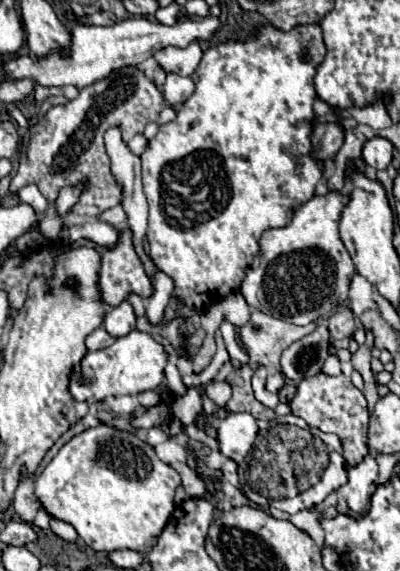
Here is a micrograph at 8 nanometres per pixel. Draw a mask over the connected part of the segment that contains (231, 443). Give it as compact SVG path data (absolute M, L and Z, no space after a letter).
M231 412L225 420L217 420L217 440L221 454L235 462L243 462L251 452L259 426L251 414Z

